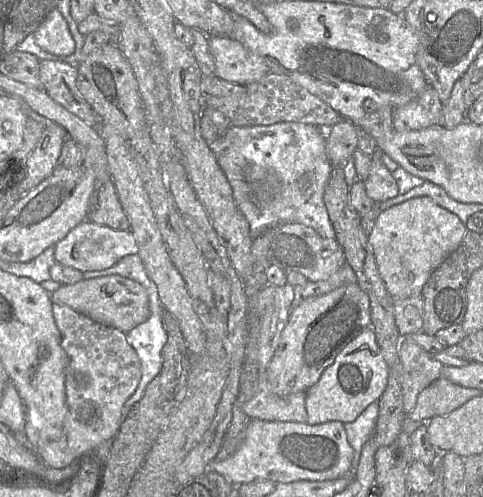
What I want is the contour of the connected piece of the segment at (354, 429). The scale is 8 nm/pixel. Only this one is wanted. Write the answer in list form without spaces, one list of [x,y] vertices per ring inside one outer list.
[[[375,401],[371,403],[353,422],[344,423],[344,427],[346,430],[347,440],[351,447],[354,450],[354,457],[353,457],[353,478],[354,478],[354,468],[358,464],[360,459],[361,451],[363,445],[374,436],[377,419],[379,415],[379,402]]]

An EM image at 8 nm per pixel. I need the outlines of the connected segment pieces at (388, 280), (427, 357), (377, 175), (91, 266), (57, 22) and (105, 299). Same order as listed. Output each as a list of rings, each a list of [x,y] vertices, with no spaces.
[[[427,196],[412,198],[382,211],[368,239],[379,274],[392,299],[421,295],[431,274],[458,248],[466,231],[457,215]]]
[[[402,338],[399,345],[401,388],[405,413],[411,413],[418,395],[441,377],[443,366],[413,340]]]
[[[376,144],[376,150],[374,152],[374,154],[371,156],[371,168],[370,168],[370,172],[368,177],[363,181],[364,183],[364,187],[366,190],[367,195],[375,202],[375,203],[380,203],[383,201],[386,201],[390,198],[393,198],[397,195],[399,195],[399,188],[398,185],[396,183],[396,180],[394,179],[392,173],[387,169],[387,167],[385,166],[385,164],[382,161],[382,154],[384,152],[380,149],[378,149],[377,144]]]
[[[87,219],[55,244],[55,260],[81,272],[104,270],[114,266],[123,257],[135,254],[138,254],[138,246],[131,230],[115,230]]]
[[[58,9],[47,15],[34,35],[38,46],[51,54],[70,56],[75,51],[76,45],[68,23]]]
[[[120,275],[83,279],[75,284],[62,285],[51,294],[52,302],[68,306],[91,319],[128,333],[148,320],[149,298],[138,282]]]

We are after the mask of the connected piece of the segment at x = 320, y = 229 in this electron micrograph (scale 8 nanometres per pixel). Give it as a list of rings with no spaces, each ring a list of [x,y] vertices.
[[[280,122],[267,126],[231,126],[220,139],[209,143],[221,169],[226,173],[233,197],[249,223],[251,237],[256,239],[263,232],[280,224],[304,224],[327,239],[336,239],[324,203],[324,191],[332,171],[326,153],[326,130],[311,124]]]

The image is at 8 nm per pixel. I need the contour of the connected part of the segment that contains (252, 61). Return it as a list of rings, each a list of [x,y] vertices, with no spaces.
[[[209,36],[215,62],[214,75],[239,85],[257,82],[270,72],[263,57],[247,49],[231,36]]]

